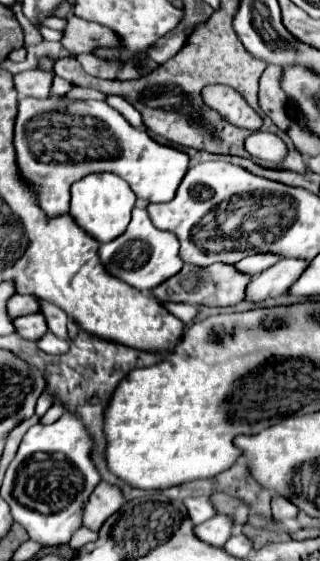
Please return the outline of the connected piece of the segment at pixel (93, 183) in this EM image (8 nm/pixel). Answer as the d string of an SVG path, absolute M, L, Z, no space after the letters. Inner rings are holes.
M93 173L83 177L81 181L73 183L71 187L71 215L75 217L77 225L91 233L99 243L107 243L121 233L125 233L131 211L135 205L135 195L131 187L117 175L111 173Z

